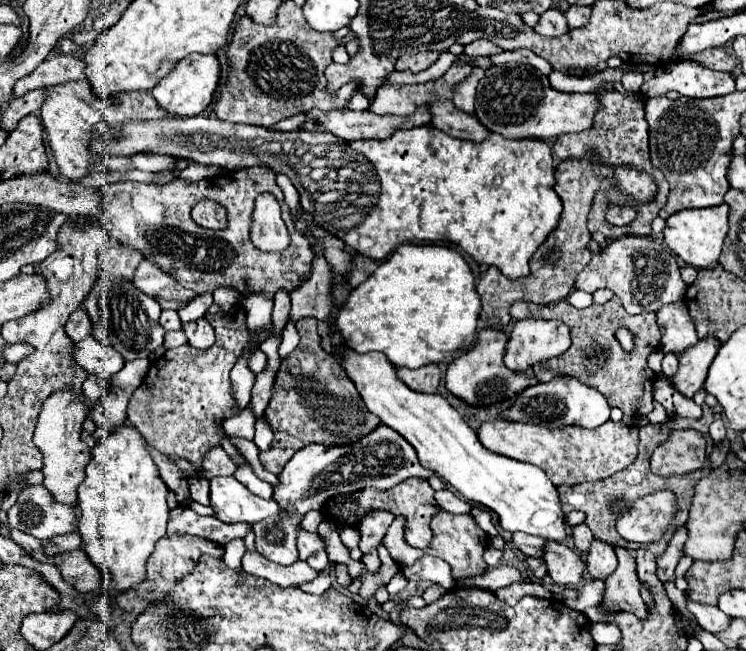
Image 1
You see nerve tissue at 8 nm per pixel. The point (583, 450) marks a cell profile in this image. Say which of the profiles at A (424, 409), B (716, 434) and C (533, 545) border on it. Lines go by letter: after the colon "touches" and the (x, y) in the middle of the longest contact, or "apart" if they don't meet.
A: touches (517, 460)
B: apart
C: apart

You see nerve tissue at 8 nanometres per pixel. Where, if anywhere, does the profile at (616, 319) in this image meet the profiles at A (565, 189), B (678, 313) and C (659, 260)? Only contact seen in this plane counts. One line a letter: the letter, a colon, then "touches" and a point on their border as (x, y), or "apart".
A: touches (533, 302)
B: touches (658, 328)
C: touches (627, 312)

